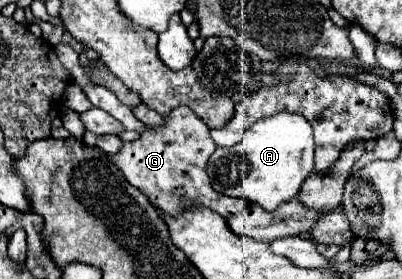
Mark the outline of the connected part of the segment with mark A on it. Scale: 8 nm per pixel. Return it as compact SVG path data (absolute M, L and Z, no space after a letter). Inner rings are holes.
M280 112L258 120L244 134L240 144L232 148L218 148L206 170L216 192L254 202L266 212L274 212L280 204L298 194L302 182L314 170L312 126L304 116L290 112Z

